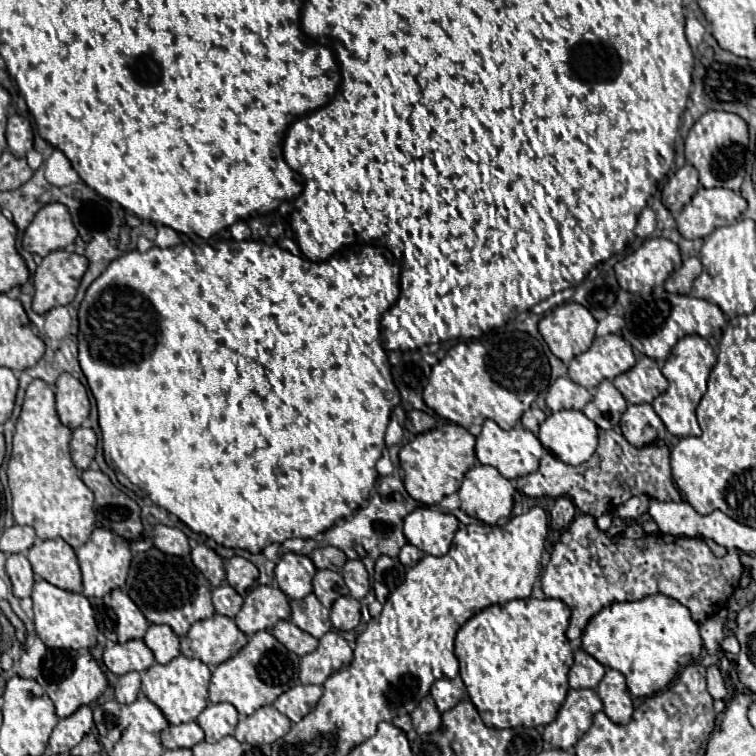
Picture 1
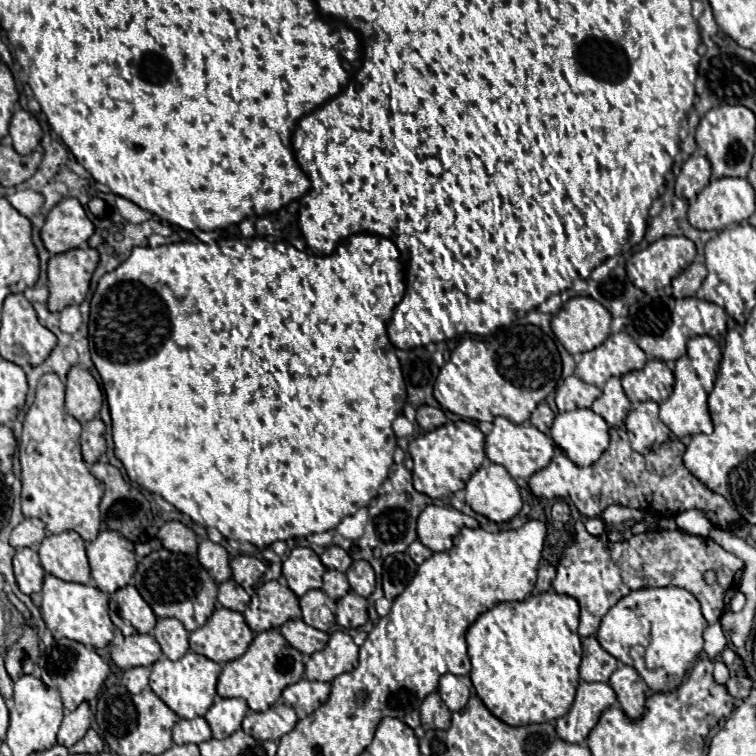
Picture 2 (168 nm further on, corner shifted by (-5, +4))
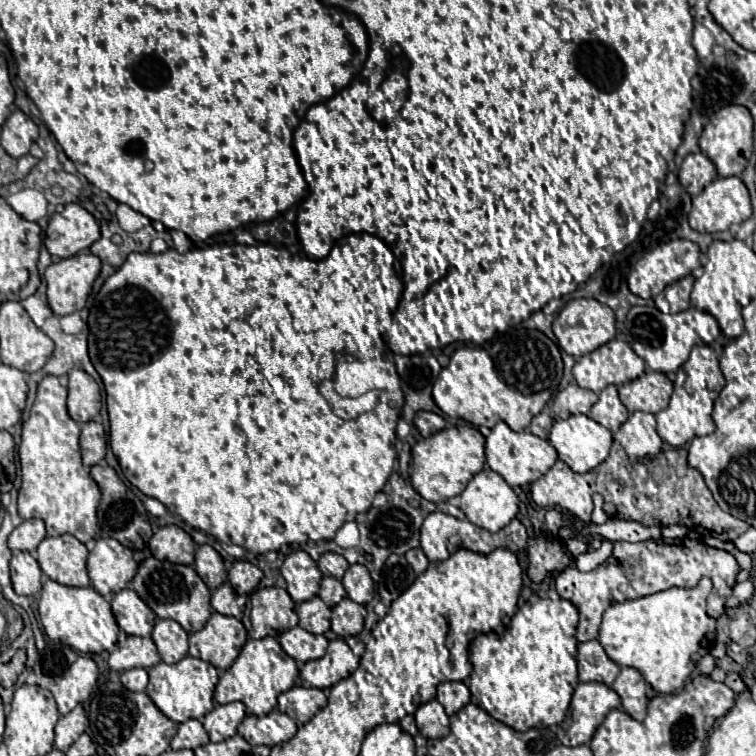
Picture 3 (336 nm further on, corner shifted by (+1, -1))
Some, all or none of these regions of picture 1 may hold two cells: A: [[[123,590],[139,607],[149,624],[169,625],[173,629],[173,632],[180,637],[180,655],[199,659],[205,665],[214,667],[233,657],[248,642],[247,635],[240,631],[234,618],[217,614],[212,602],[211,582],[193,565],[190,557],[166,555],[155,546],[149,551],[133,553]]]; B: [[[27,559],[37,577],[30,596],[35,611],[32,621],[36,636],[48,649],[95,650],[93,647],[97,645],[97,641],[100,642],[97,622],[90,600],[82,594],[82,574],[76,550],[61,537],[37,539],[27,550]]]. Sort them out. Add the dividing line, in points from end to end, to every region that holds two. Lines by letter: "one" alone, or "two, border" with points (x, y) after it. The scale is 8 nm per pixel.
A: two, border (215, 611), (207, 618), (197, 620), (180, 637)
B: two, border (37, 577), (44, 578), (65, 590), (81, 594)

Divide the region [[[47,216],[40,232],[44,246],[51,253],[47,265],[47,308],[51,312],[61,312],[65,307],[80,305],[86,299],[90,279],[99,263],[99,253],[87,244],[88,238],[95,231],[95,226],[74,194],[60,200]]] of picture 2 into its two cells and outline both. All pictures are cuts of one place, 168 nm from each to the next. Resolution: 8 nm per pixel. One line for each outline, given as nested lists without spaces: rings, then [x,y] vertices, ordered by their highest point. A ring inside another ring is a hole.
[[[74,194],[60,200],[47,216],[40,237],[51,256],[87,244],[95,231],[92,220]]]
[[[88,244],[51,256],[47,265],[48,310],[61,312],[69,305],[80,305],[98,263],[99,253]]]

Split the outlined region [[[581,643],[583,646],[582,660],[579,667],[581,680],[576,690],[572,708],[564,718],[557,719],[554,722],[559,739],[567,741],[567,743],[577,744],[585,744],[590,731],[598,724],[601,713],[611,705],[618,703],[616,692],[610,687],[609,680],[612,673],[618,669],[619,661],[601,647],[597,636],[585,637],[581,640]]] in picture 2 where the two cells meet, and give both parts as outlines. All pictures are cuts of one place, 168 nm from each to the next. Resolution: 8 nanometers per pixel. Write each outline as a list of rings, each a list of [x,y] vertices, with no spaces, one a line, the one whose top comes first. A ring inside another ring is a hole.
[[[597,636],[585,637],[579,677],[583,681],[609,683],[610,677],[619,667],[619,661],[601,647]]]
[[[580,680],[572,708],[564,718],[554,722],[558,738],[567,743],[585,744],[601,713],[617,703],[616,692],[609,683]]]

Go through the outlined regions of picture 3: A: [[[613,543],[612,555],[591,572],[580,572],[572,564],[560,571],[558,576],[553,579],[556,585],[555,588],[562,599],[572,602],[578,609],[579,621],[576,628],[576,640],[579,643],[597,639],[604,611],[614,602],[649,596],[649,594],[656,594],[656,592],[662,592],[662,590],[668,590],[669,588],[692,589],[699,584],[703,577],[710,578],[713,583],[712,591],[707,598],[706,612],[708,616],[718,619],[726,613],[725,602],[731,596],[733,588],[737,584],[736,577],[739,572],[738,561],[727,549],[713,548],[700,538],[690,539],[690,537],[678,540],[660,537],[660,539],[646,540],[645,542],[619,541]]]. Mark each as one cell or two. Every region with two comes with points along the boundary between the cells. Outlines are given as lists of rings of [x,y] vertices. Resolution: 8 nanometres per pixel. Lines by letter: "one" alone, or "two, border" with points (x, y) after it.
A: one

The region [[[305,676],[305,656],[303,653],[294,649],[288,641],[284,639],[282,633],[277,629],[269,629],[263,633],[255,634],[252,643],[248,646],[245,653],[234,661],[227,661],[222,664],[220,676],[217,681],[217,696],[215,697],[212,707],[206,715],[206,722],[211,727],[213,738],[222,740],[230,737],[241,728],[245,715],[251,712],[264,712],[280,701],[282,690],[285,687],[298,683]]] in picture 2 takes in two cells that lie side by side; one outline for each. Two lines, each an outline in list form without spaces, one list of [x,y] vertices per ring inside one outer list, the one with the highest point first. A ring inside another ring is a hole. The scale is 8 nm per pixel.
[[[277,629],[255,634],[245,653],[234,661],[222,664],[217,681],[217,696],[246,700],[251,712],[264,712],[280,701],[285,687],[298,683],[305,676],[305,656],[294,649]]]
[[[216,696],[212,707],[203,716],[211,727],[213,738],[222,740],[241,728],[249,712],[250,707],[244,699]]]

